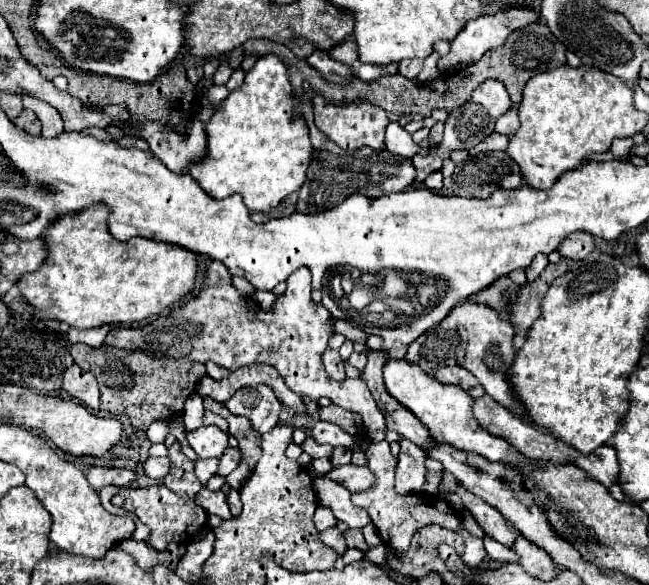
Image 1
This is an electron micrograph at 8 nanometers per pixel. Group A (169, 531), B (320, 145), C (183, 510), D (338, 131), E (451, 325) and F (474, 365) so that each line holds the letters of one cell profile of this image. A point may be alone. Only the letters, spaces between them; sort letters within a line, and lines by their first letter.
A C
B
D
E F

